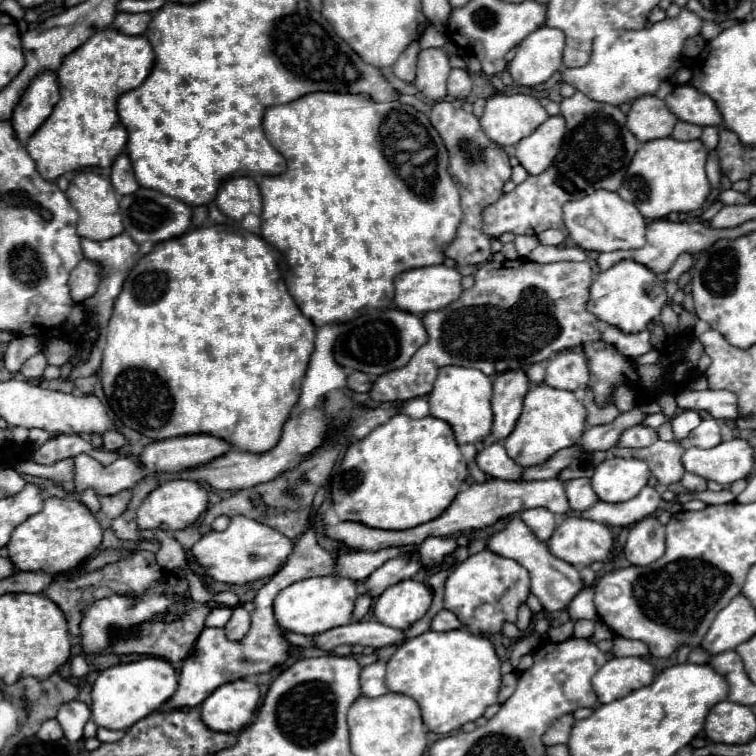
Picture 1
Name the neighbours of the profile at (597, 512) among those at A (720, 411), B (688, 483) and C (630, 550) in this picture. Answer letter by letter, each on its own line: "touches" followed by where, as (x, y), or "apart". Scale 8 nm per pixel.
A: apart
B: apart
C: touches (642, 518)

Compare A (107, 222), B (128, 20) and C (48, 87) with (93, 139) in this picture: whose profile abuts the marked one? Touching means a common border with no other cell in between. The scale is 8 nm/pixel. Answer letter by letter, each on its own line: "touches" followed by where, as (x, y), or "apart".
A: touches (80, 169)
B: touches (125, 33)
C: touches (53, 106)

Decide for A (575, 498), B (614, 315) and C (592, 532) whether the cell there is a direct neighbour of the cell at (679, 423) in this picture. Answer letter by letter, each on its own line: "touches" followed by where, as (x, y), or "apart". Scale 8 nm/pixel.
A: apart
B: apart
C: apart

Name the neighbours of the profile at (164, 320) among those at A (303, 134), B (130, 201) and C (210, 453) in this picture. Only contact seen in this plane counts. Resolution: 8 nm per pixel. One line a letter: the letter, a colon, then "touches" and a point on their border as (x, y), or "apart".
A: touches (291, 294)
B: touches (174, 237)
C: touches (197, 433)

